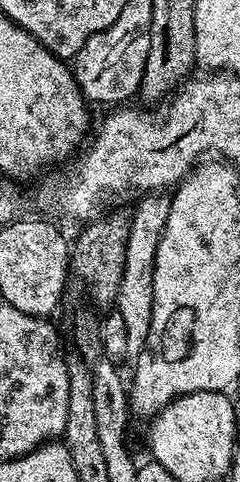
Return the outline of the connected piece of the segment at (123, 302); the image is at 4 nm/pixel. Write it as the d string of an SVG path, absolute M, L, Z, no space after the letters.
M156 191L142 196L137 209L131 213L129 241L126 243L126 267L123 272L118 299L115 304L125 322L128 332L128 356L137 357L143 350L145 339L149 335L152 322L153 305L153 267L155 266L157 247L164 233L165 222L169 217L171 196L165 191Z

